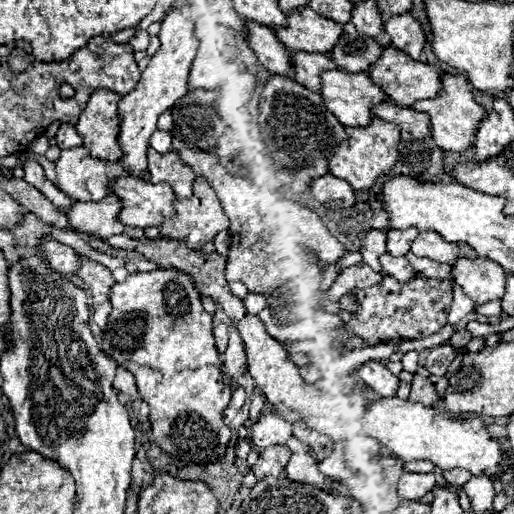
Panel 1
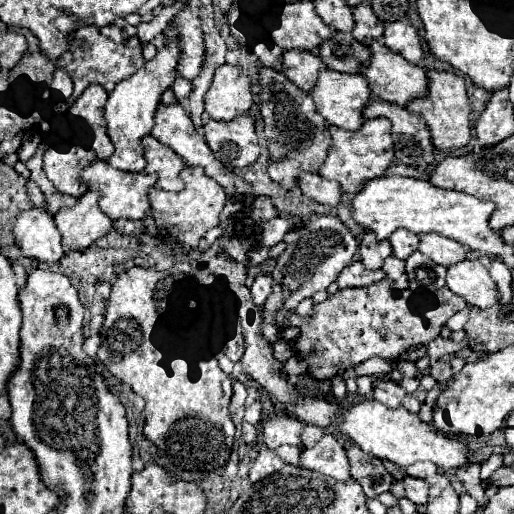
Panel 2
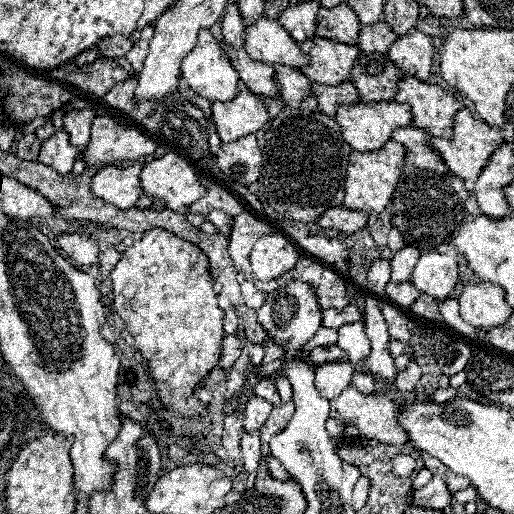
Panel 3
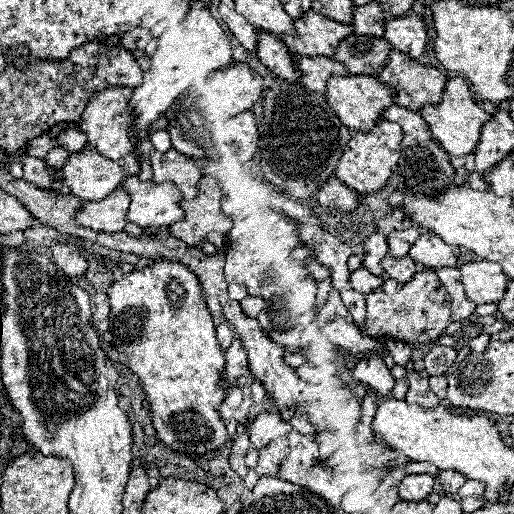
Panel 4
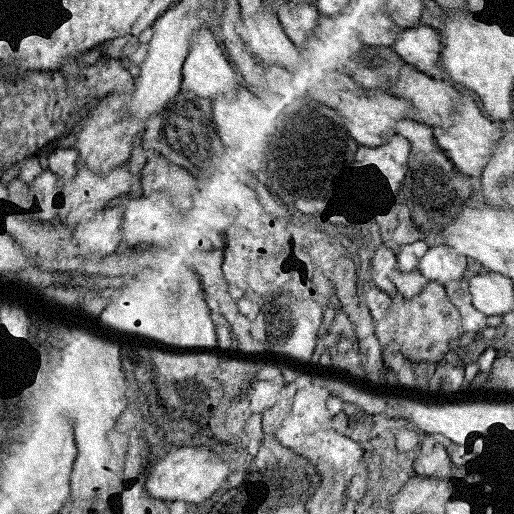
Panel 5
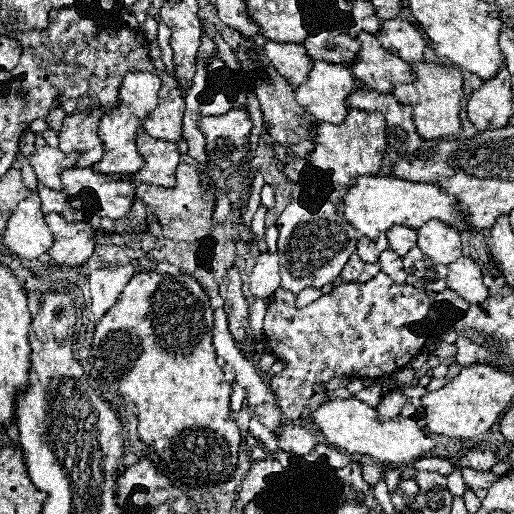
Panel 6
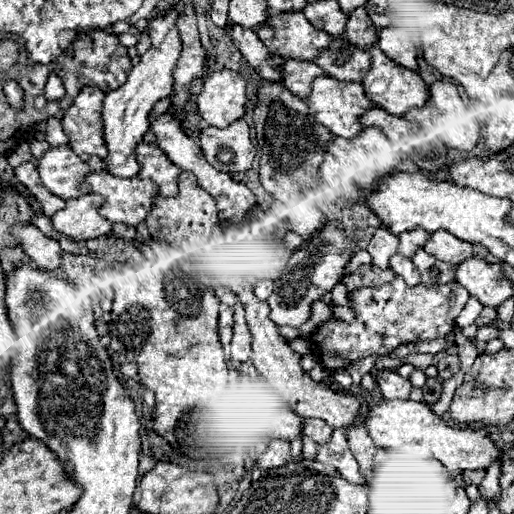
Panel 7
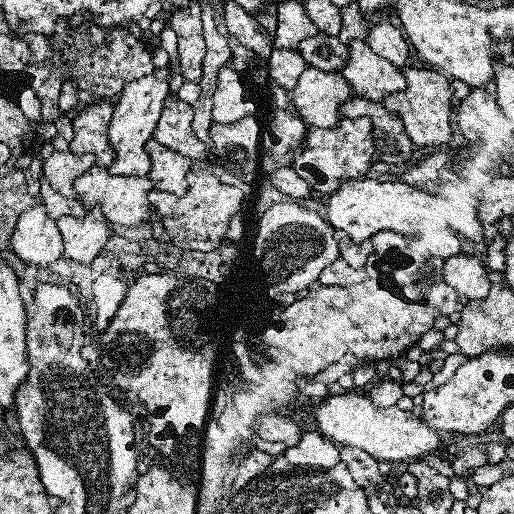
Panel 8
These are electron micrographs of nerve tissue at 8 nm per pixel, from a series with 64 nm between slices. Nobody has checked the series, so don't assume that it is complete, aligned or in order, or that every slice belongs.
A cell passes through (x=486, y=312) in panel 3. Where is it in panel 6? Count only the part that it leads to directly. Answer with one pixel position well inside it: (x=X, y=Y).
(x=464, y=275)

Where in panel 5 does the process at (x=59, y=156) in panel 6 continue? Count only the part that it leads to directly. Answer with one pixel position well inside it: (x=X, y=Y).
(x=80, y=199)

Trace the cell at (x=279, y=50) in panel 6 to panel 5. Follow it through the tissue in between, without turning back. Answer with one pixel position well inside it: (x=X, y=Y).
(x=326, y=84)

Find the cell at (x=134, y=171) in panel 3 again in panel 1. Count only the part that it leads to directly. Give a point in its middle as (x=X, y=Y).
(x=100, y=220)

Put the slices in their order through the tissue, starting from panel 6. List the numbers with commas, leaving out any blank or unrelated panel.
6, 8, 2, 7, 1, 4, 5, 3

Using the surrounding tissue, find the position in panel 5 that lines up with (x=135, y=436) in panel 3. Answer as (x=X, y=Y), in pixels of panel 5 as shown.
(x=138, y=417)

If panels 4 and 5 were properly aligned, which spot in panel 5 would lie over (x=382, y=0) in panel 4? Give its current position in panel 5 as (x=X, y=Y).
(x=387, y=9)

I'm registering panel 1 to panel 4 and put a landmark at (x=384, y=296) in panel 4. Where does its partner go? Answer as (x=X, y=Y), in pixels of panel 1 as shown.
(x=385, y=296)

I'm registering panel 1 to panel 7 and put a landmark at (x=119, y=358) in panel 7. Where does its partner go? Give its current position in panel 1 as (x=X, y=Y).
(x=114, y=370)

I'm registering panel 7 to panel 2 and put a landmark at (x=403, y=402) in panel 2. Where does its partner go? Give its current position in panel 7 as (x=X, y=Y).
(x=411, y=398)

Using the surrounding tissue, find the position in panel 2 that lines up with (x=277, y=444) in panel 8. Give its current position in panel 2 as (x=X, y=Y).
(x=288, y=450)

